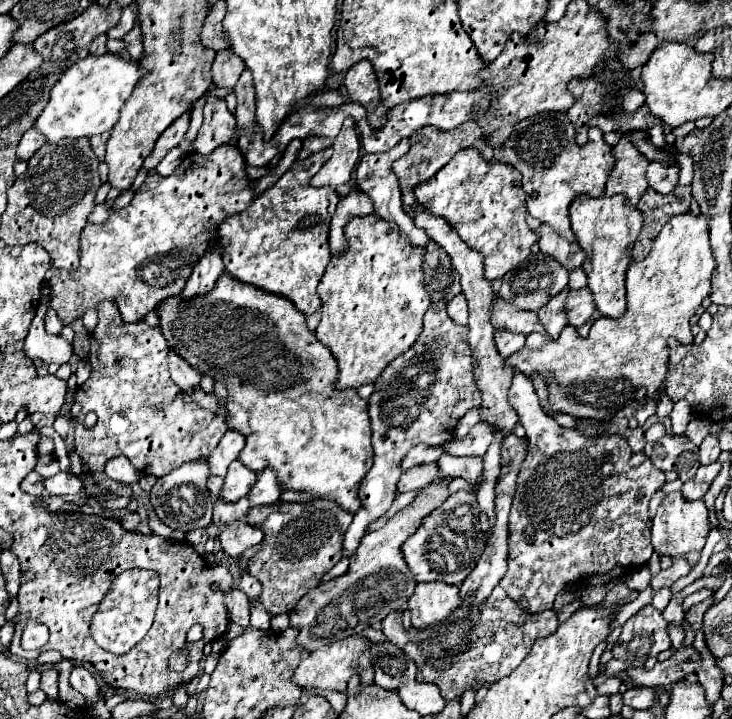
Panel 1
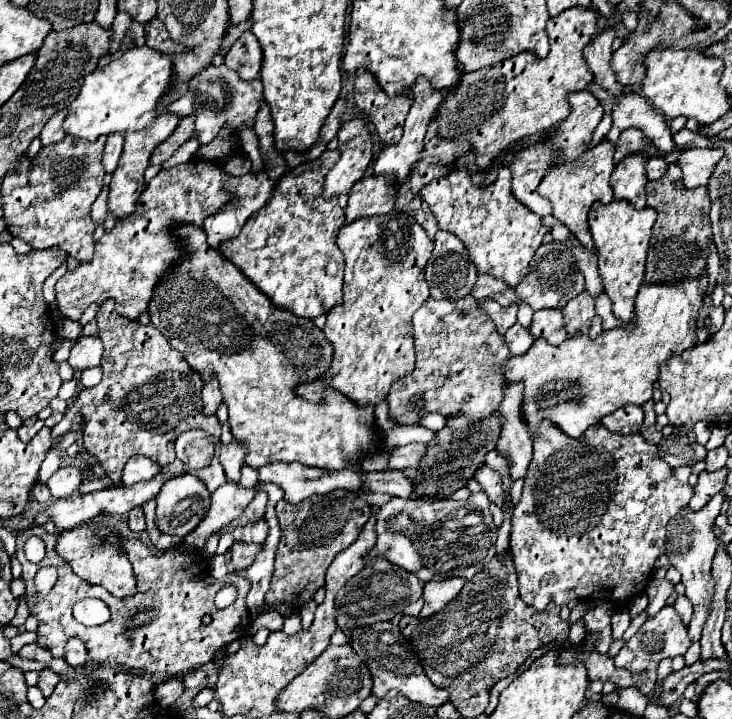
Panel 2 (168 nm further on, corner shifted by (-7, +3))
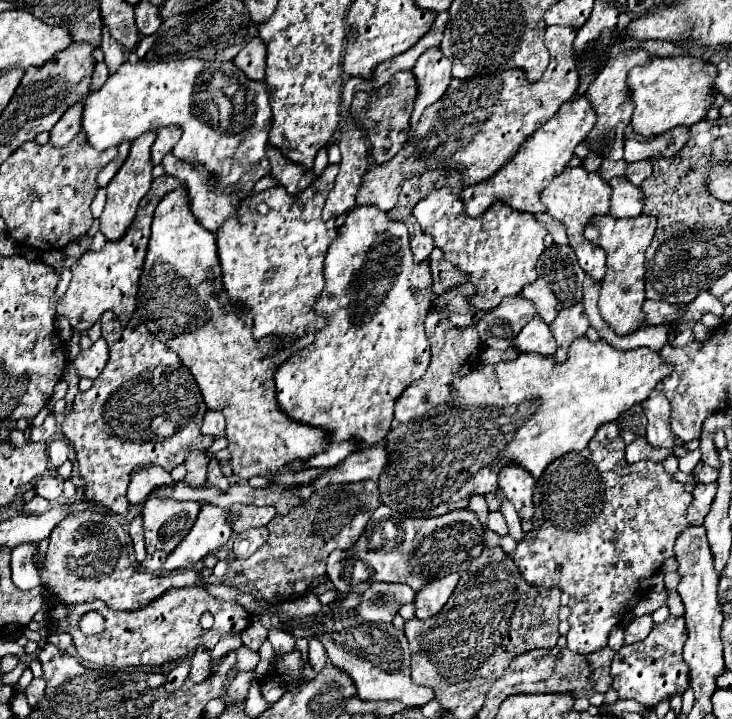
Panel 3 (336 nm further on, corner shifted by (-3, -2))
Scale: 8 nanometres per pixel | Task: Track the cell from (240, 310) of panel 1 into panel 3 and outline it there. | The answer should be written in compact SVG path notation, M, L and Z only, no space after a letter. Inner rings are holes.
M184 186L170 192L154 212L148 256L144 262L144 272L140 276L138 314L152 336L174 350L180 356L182 364L192 372L206 406L212 410L222 410L226 418L228 448L232 452L232 472L244 480L252 476L274 478L278 474L292 472L288 466L290 462L308 462L312 456L328 450L332 438L324 428L292 422L292 418L286 416L278 406L274 392L274 370L278 370L276 356L288 350L296 340L288 336L266 336L262 340L256 340L252 336L252 314L244 308L240 310L230 300L226 288L220 282L220 264L216 260L214 242L214 234L208 234L208 230L196 226L196 218L192 218L192 212L188 210L188 198L184 198Z

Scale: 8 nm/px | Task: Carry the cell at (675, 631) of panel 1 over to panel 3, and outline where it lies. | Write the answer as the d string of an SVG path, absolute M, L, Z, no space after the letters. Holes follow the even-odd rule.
M676 590L668 592L668 608L670 608L672 616L676 616L676 618L684 616L684 604L682 604L682 600L680 600L680 596L678 596Z

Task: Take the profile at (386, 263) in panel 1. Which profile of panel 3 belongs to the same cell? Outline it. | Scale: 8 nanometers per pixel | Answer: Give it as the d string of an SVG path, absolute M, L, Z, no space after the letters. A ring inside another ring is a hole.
M356 206L354 210L348 212L346 222L338 228L338 236L334 238L334 242L330 244L328 252L326 252L326 260L324 260L324 292L320 294L318 302L316 302L316 312L318 314L326 314L328 322L322 330L318 330L314 342L310 346L306 346L300 354L292 356L290 360L286 360L274 374L276 380L276 398L280 408L292 418L292 420L300 420L304 424L312 424L312 426L320 426L326 428L332 434L332 440L342 442L342 440L364 440L364 442L378 442L382 438L386 438L388 430L390 430L390 422L392 422L392 414L394 414L394 402L398 398L398 394L402 394L402 390L406 386L410 386L410 382L418 380L428 364L430 364L430 342L424 334L424 318L426 312L432 304L432 276L430 276L430 264L428 260L424 262L414 262L414 254L410 250L410 236L406 230L404 222L394 222L388 218L386 212L376 210L374 206Z

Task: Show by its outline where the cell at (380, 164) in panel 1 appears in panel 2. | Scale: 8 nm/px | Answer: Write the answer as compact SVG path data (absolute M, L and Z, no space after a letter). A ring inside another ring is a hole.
M418 77L418 79L416 79L416 83L414 83L414 87L412 87L412 93L414 93L414 97L412 97L412 107L410 107L408 119L406 119L406 123L404 123L404 135L402 135L402 139L400 139L396 145L384 147L382 153L378 155L376 163L374 163L374 173L376 173L376 175L382 175L382 177L394 175L394 177L398 179L398 185L402 185L402 183L406 181L410 169L412 169L414 163L418 161L420 151L424 149L424 135L426 135L426 129L428 129L428 125L430 125L430 121L432 121L432 113L436 113L436 107L440 105L440 101L442 101L442 97L444 97L444 95L440 93L440 89L432 87L432 83L426 81L424 77Z

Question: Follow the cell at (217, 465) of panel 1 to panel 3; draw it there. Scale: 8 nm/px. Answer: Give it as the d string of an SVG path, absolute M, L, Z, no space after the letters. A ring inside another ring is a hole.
M210 460L210 464L208 464L208 484L220 488L222 492L226 492L230 488L228 476L222 472L222 464L218 460Z

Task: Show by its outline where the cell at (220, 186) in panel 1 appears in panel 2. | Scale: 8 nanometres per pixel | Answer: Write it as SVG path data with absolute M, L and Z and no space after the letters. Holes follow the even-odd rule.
M192 159L184 165L162 169L142 191L136 211L120 219L110 233L104 233L96 243L94 257L88 263L80 263L72 273L66 273L56 283L56 301L64 317L80 321L84 309L92 303L102 305L106 299L114 299L118 313L128 319L138 319L150 303L154 285L172 265L180 259L180 241L172 235L174 223L202 225L208 215L214 215L228 203L228 193L222 191L228 173L204 159ZM186 167L200 167L194 171L184 171Z

